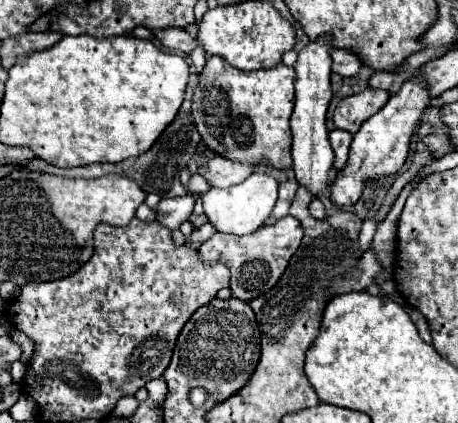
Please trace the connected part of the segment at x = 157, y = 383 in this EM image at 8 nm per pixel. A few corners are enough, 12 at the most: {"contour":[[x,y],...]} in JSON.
{"contour":[[154,379],[146,385],[148,403],[164,405],[168,387],[164,379]]}

